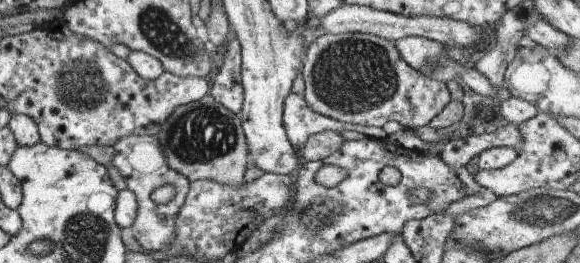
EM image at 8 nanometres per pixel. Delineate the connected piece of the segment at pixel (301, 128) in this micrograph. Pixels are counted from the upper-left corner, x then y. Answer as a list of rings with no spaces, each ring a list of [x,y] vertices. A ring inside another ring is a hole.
[[[289,93],[284,101],[283,124],[293,147],[301,150],[311,135],[330,130],[348,131],[347,123],[315,113],[301,95]]]

